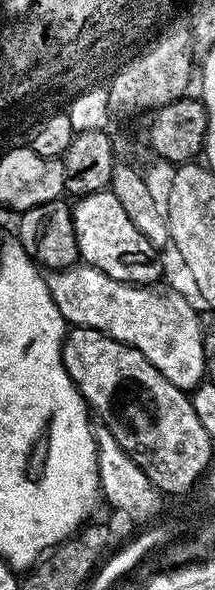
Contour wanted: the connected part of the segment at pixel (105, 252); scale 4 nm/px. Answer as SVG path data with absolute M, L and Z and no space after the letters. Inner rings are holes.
M106 189L99 193L82 195L72 204L71 210L77 238L77 254L88 266L107 273L107 277L120 283L153 285L160 280L157 279L161 275L161 259L157 256L160 255L158 248L153 247L151 241L147 241L147 237L135 227L135 221L127 217L123 205L119 205L119 197L115 197L112 190Z

